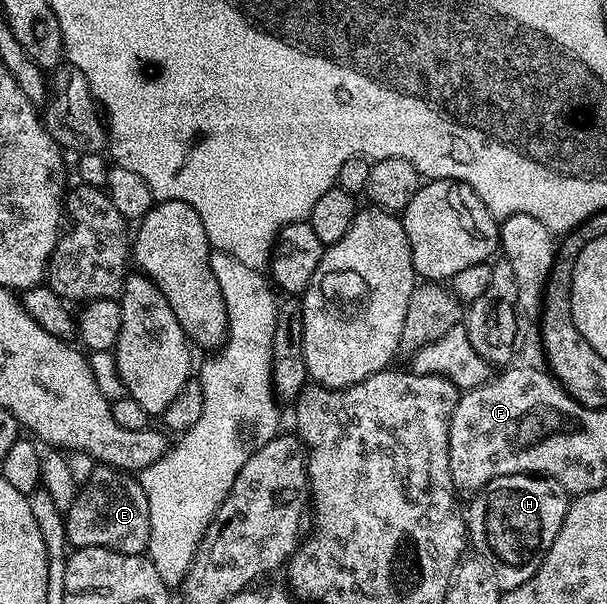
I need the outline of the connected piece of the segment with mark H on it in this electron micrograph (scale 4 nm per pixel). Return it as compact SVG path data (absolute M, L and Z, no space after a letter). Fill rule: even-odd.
M511 474L487 482L467 508L467 540L478 557L488 564L498 588L523 586L539 570L545 555L563 526L571 500L565 487L548 476Z

